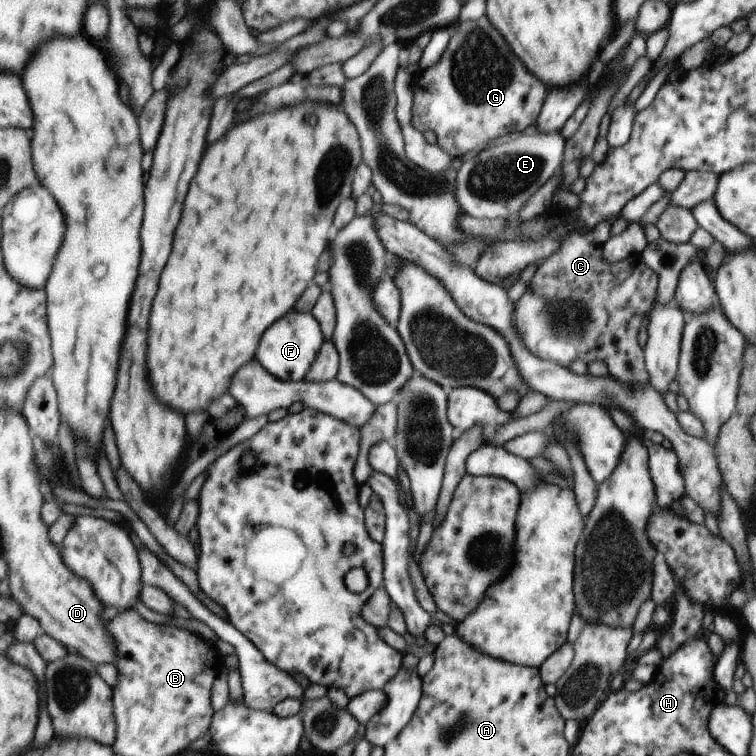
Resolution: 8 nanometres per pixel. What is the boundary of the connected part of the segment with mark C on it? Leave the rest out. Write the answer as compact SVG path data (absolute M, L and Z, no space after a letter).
M567 232L559 248L536 268L527 284L527 290L513 303L513 326L523 346L537 358L568 367L575 360L601 360L605 362L609 376L623 384L648 384L646 368L643 368L641 348L637 344L637 328L645 310L657 298L657 273L640 256L631 255L617 262L603 262L600 246L591 244L587 235Z

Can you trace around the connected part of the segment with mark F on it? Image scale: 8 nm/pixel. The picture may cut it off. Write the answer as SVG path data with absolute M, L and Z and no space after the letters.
M291 312L291 316L283 316L271 332L263 338L263 344L259 346L257 360L275 377L283 381L305 381L311 366L319 356L319 348L322 347L323 333L319 328L319 321L315 315L305 312Z

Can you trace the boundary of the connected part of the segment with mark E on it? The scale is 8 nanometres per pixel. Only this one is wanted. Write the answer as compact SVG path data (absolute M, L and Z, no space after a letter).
M557 134L522 135L519 138L483 148L476 156L460 162L455 172L455 202L461 212L476 219L503 219L515 216L521 206L559 170L565 150L564 139Z

